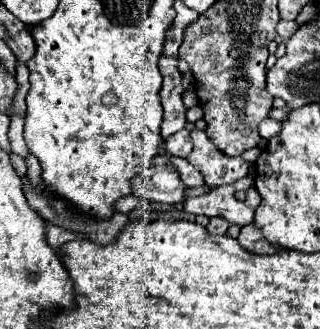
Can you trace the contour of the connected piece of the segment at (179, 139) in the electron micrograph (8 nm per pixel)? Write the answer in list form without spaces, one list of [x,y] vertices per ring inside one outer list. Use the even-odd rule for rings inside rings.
[[[179,130],[173,136],[169,136],[165,140],[165,148],[167,148],[167,154],[171,154],[171,156],[187,158],[191,154],[191,150],[193,150],[193,142],[191,142],[191,136],[189,136],[189,130]]]

